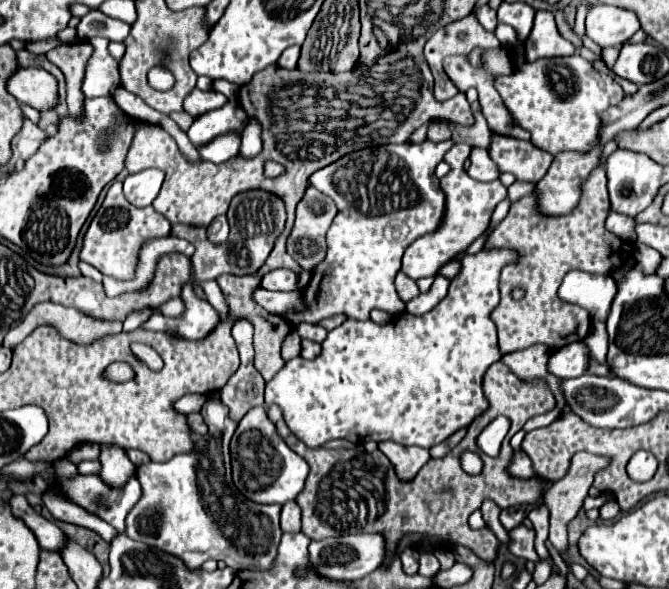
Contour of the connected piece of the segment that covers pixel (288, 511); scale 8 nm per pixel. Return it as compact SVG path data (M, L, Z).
M286 502L282 506L280 528L282 528L282 532L298 532L300 530L300 506L296 502Z

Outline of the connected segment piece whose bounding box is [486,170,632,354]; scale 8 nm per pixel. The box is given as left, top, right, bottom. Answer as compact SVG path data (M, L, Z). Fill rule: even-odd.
M594 170L584 184L582 202L568 216L548 218L534 210L534 194L528 194L510 206L508 216L490 234L486 244L508 244L520 252L520 262L510 264L500 274L500 306L494 308L492 320L498 328L500 352L510 354L516 350L526 350L532 344L546 344L550 350L558 350L574 340L584 340L590 332L592 318L580 306L568 304L558 298L556 288L570 270L584 270L596 274L610 274L622 262L618 258L628 258L632 254L632 244L618 240L610 244L604 228L604 220L610 211L606 172ZM622 250L622 256L620 252ZM514 288L524 290L524 298L514 300Z

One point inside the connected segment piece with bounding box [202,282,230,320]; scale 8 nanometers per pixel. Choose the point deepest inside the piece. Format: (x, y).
(213, 293)

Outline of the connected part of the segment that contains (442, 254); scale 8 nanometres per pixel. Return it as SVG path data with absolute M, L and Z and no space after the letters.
M456 143L444 156L444 160L452 166L450 174L440 180L442 190L446 192L446 218L434 234L418 238L404 252L402 272L406 276L410 276L412 280L426 278L426 276L436 276L438 270L446 262L452 260L452 256L456 256L458 252L464 252L488 228L488 222L490 222L490 216L492 216L496 204L506 198L506 186L502 186L500 180L478 182L478 180L474 180L466 174L463 165L469 158L471 149L472 147L466 143Z

